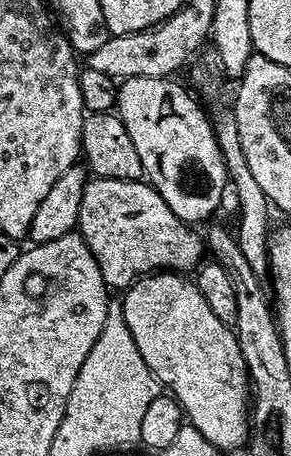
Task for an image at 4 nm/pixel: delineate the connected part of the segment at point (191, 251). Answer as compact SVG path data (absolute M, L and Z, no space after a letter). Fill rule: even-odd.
M92 176L81 195L81 211L79 212L77 232L89 247L93 259L97 259L97 267L103 276L103 284L112 290L126 290L140 277L145 277L148 273L156 271L194 270L204 260L205 241L200 234L198 237L197 234L190 233L187 229L190 229L188 222L173 215L173 211L165 203L165 199L161 199L158 191L143 179L126 181L125 179Z

